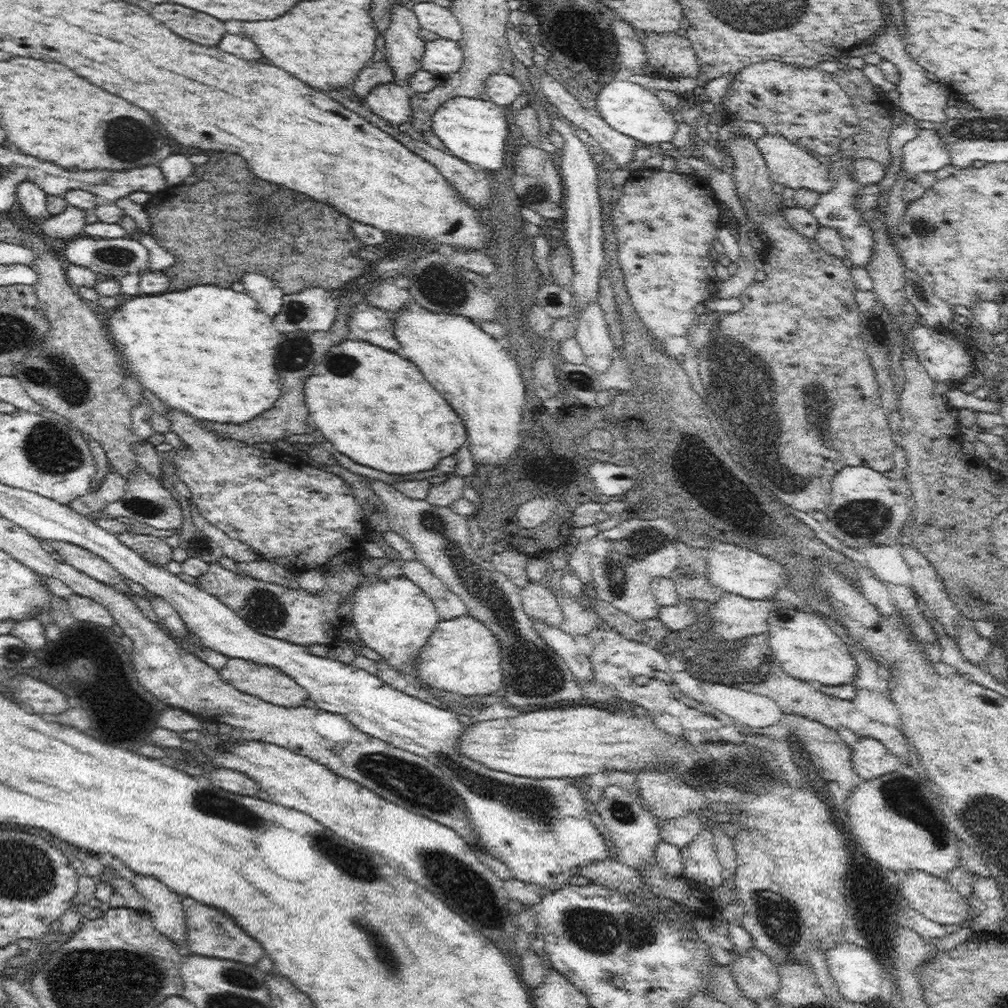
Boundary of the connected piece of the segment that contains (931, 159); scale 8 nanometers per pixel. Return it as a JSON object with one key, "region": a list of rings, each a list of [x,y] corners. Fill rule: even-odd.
{"region":[[[918,128],[918,136],[902,147],[901,168],[907,178],[913,179],[918,172],[938,174],[950,162],[948,151],[934,129]]]}

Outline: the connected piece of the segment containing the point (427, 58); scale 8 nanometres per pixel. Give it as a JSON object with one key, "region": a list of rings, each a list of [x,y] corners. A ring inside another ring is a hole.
{"region":[[[438,38],[425,43],[421,68],[441,75],[452,75],[463,63],[463,52],[458,42]]]}

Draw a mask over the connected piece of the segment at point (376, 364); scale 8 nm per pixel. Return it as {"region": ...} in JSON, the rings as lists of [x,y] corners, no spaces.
{"region":[[[346,339],[332,346],[314,373],[306,379],[304,401],[309,408],[310,421],[330,440],[333,451],[349,456],[358,464],[399,477],[407,476],[434,469],[441,458],[466,446],[464,421],[424,378],[410,360],[401,358],[394,351],[370,342]]]}

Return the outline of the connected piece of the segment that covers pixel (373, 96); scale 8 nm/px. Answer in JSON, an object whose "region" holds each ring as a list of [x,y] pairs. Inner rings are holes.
{"region":[[[394,82],[379,84],[368,92],[365,104],[375,115],[390,121],[390,125],[412,120],[411,93]]]}

